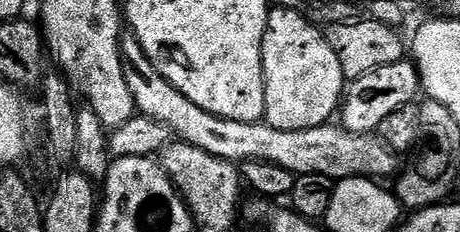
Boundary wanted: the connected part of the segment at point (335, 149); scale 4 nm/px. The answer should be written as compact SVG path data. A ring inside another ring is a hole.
M128 33L121 38L120 57L124 62L126 85L133 101L136 102L136 111L167 127L177 140L202 149L214 157L237 165L245 159L270 161L274 165L282 165L282 169L290 169L290 173L296 176L322 173L322 177L330 177L337 181L357 177L371 177L377 181L384 181L387 175L397 174L397 152L388 150L375 134L355 135L339 125L283 131L274 129L274 125L263 121L247 123L223 119L198 109L198 105L178 94L150 65L135 35Z

